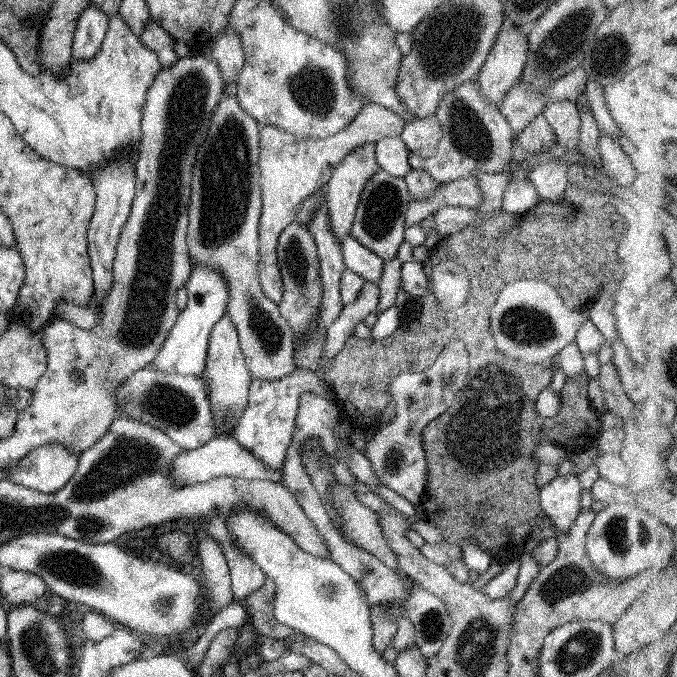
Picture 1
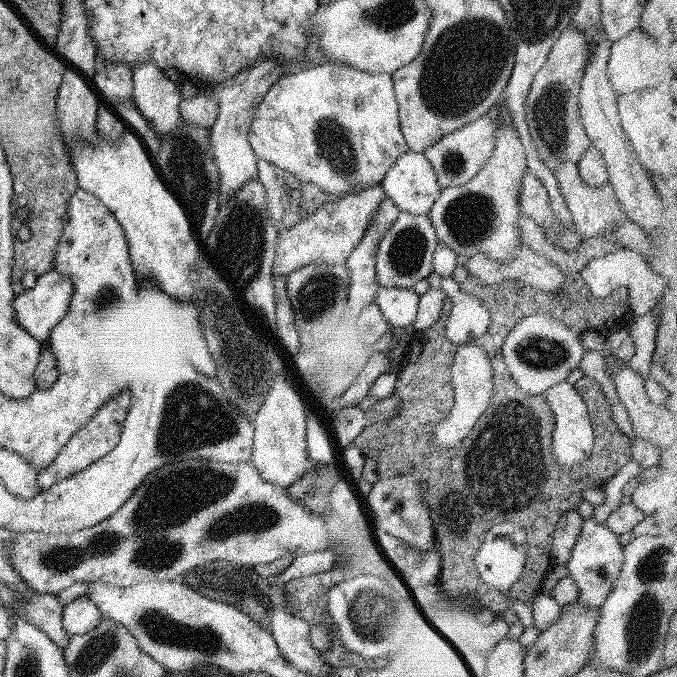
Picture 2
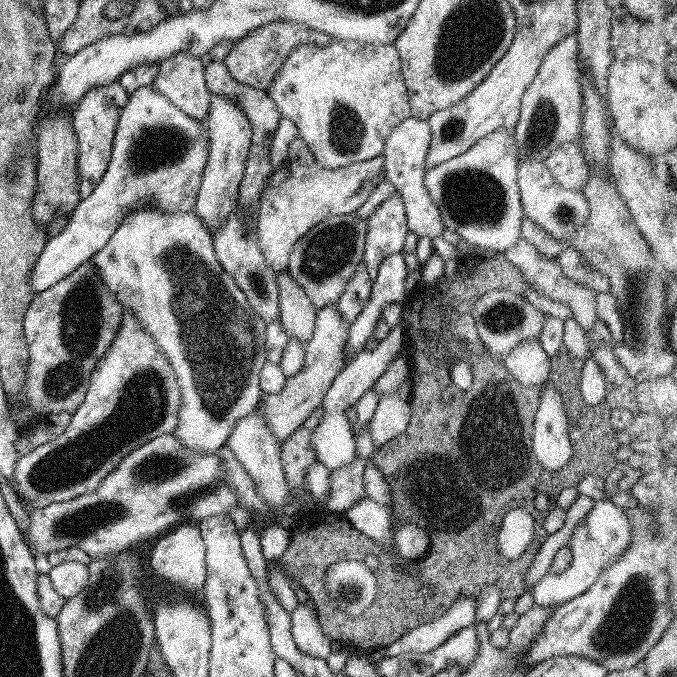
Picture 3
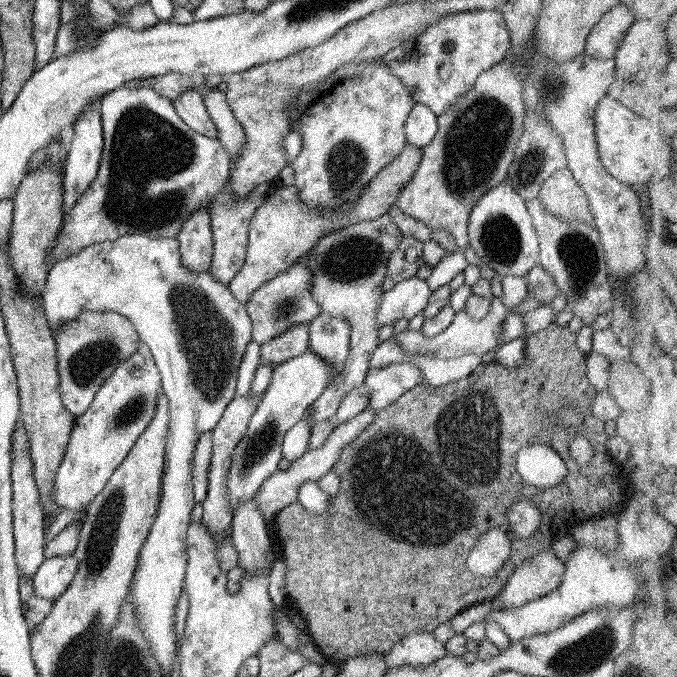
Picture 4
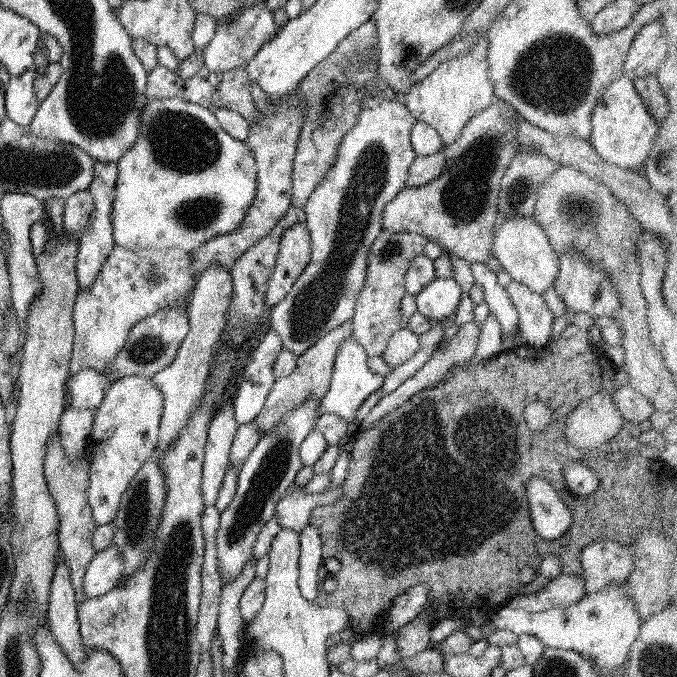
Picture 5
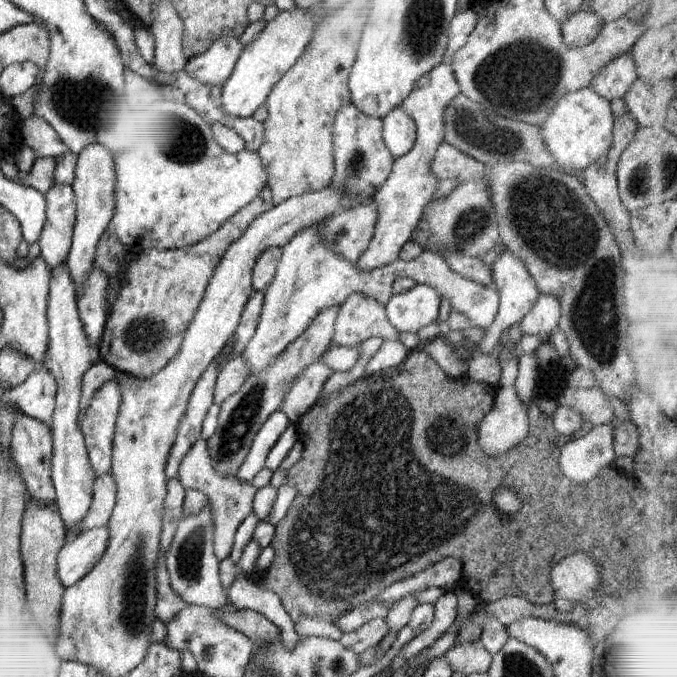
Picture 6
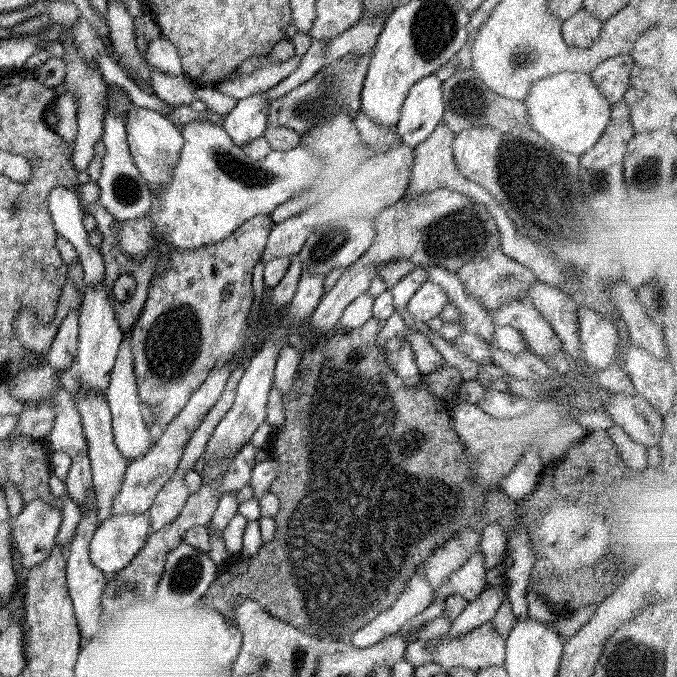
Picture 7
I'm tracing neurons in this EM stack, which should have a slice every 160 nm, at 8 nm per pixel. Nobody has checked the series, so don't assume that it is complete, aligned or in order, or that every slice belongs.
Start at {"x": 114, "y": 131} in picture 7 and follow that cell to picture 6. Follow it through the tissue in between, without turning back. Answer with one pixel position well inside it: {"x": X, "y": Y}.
{"x": 94, "y": 184}

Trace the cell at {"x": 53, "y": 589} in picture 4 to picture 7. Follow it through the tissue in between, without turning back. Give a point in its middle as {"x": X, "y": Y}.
{"x": 118, "y": 539}

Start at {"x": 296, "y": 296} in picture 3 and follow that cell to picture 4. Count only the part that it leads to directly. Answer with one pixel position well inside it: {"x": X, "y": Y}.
{"x": 292, "y": 344}

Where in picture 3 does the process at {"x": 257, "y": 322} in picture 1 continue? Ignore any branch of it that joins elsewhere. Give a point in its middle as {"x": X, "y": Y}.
{"x": 236, "y": 245}

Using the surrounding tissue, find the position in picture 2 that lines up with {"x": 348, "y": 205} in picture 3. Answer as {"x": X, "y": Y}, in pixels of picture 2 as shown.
{"x": 359, "y": 248}

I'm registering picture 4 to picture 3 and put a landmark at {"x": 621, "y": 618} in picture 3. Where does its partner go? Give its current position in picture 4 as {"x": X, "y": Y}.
{"x": 598, "y": 637}

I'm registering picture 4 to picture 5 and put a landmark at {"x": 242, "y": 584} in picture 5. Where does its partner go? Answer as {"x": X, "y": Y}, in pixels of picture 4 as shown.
{"x": 206, "y": 584}

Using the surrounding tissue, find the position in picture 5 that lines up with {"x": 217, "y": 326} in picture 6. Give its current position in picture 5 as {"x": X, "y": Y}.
{"x": 242, "y": 332}

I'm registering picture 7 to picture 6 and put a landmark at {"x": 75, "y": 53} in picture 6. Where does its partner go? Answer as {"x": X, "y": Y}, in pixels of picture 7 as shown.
{"x": 101, "y": 48}

